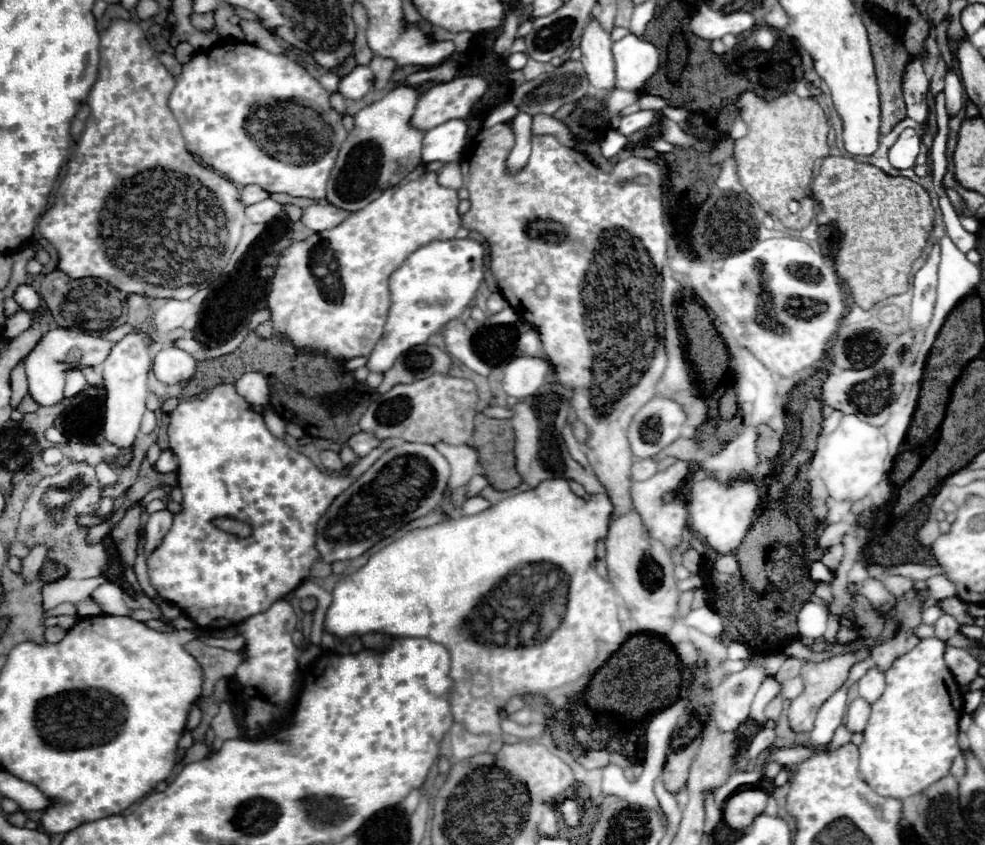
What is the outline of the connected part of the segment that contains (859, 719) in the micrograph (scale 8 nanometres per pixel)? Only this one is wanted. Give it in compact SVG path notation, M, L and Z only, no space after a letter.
M857 697L857 699L849 705L849 711L847 711L847 717L845 717L845 727L847 727L851 733L863 731L863 729L865 729L865 723L867 723L867 719L869 719L869 713L871 713L869 703L863 701L861 697Z

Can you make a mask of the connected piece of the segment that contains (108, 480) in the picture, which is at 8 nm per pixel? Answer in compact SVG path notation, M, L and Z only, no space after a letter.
M105 463L97 465L97 467L95 467L95 471L97 471L97 479L99 479L99 483L101 483L101 485L113 485L113 483L117 483L117 471L107 469L107 465L105 465Z

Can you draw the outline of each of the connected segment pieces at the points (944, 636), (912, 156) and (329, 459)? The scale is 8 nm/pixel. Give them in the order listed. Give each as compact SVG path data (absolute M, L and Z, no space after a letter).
M941 615L935 623L935 637L939 637L941 641L951 639L959 629L959 623L951 617L951 615Z
M905 129L889 149L889 163L895 169L911 169L919 155L921 139L915 129Z
M321 451L321 463L327 471L341 471L343 467L343 461L335 451Z

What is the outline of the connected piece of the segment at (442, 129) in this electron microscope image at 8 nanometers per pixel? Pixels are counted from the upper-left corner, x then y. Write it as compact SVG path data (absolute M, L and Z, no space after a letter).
M453 119L429 129L423 137L423 163L459 161L467 145L467 123Z

